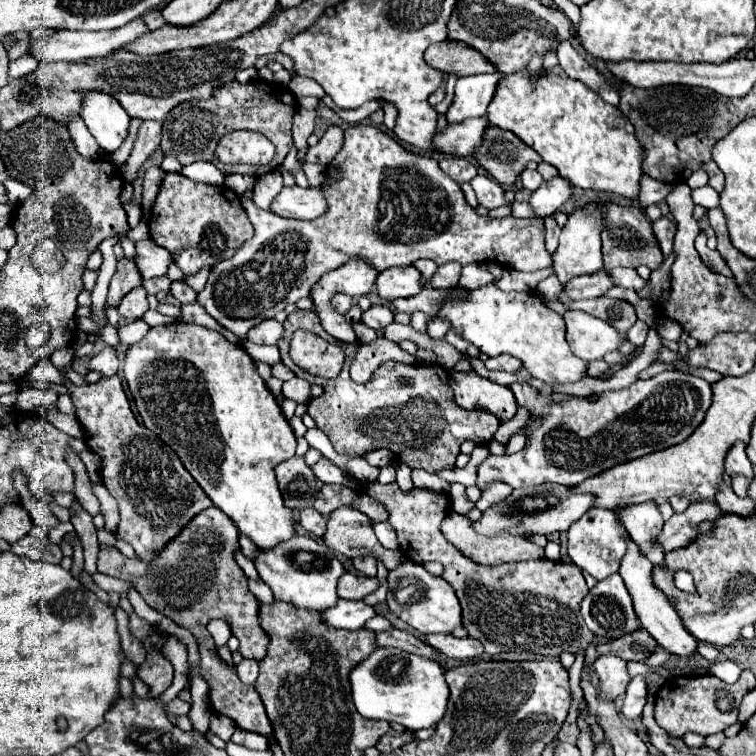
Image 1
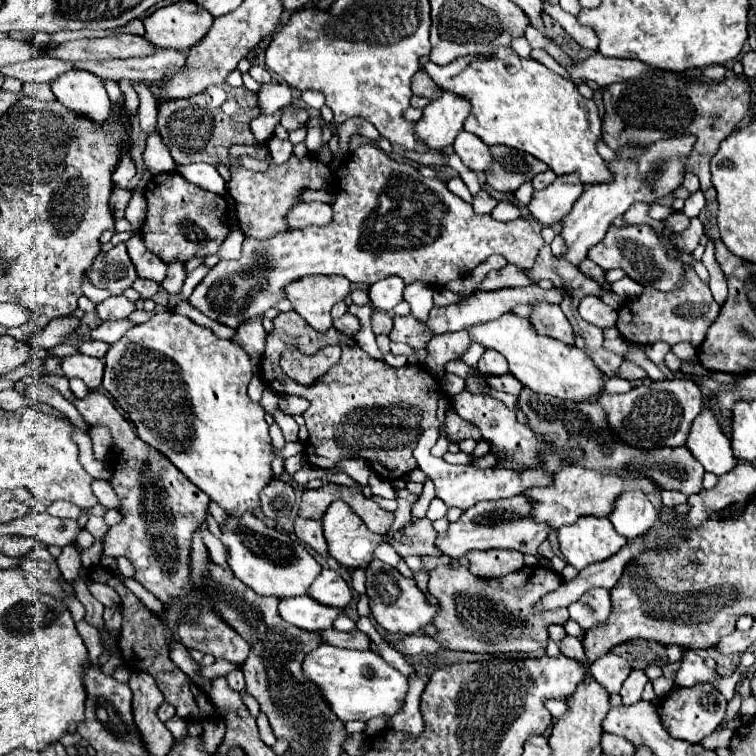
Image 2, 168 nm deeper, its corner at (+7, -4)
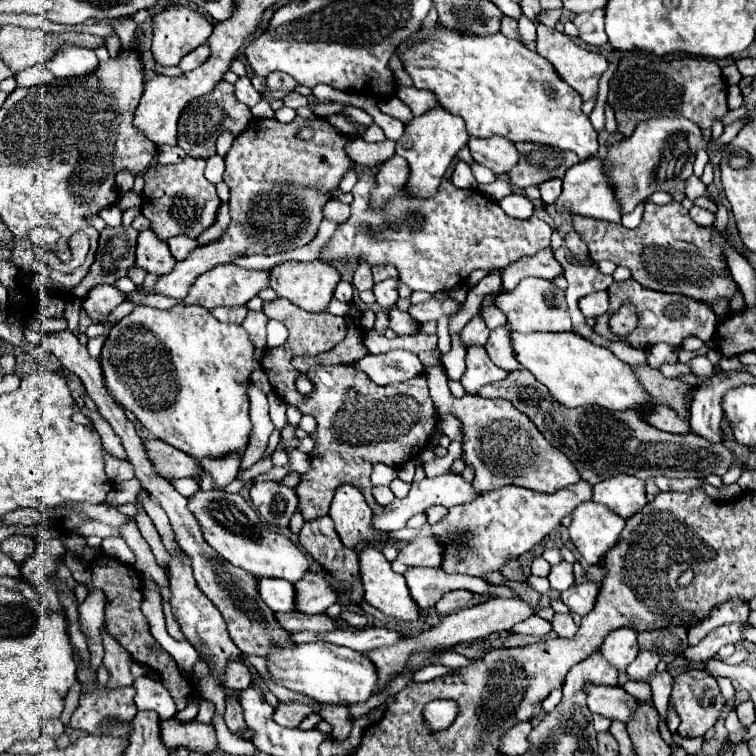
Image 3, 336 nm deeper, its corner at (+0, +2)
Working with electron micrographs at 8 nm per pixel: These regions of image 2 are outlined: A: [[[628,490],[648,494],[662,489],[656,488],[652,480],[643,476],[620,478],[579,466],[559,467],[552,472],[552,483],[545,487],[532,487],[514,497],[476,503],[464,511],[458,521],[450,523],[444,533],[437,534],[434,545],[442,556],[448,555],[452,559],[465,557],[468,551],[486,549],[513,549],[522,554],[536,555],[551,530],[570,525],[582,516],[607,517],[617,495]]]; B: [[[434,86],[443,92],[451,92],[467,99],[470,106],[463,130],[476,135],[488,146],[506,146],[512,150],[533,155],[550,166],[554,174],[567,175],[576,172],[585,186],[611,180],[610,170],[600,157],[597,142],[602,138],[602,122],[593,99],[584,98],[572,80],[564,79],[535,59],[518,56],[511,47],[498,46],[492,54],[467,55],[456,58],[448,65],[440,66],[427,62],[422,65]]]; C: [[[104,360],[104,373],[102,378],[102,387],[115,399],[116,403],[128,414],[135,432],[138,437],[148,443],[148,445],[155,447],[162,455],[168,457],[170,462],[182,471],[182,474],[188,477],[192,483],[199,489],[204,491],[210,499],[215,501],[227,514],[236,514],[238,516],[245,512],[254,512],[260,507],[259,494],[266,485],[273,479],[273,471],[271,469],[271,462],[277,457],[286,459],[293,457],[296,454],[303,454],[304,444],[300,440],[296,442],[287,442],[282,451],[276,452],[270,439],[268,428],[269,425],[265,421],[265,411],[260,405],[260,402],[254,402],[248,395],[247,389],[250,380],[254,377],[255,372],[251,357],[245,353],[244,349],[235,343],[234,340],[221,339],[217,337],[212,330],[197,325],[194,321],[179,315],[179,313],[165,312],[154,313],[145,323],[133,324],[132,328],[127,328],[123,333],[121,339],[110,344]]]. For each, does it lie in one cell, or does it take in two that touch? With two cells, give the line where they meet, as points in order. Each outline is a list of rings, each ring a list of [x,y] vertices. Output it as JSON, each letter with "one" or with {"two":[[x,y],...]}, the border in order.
{"A":{"two":[[520,495],[530,504],[528,515],[534,521],[542,522],[551,529]]},"B":"one","C":"one"}

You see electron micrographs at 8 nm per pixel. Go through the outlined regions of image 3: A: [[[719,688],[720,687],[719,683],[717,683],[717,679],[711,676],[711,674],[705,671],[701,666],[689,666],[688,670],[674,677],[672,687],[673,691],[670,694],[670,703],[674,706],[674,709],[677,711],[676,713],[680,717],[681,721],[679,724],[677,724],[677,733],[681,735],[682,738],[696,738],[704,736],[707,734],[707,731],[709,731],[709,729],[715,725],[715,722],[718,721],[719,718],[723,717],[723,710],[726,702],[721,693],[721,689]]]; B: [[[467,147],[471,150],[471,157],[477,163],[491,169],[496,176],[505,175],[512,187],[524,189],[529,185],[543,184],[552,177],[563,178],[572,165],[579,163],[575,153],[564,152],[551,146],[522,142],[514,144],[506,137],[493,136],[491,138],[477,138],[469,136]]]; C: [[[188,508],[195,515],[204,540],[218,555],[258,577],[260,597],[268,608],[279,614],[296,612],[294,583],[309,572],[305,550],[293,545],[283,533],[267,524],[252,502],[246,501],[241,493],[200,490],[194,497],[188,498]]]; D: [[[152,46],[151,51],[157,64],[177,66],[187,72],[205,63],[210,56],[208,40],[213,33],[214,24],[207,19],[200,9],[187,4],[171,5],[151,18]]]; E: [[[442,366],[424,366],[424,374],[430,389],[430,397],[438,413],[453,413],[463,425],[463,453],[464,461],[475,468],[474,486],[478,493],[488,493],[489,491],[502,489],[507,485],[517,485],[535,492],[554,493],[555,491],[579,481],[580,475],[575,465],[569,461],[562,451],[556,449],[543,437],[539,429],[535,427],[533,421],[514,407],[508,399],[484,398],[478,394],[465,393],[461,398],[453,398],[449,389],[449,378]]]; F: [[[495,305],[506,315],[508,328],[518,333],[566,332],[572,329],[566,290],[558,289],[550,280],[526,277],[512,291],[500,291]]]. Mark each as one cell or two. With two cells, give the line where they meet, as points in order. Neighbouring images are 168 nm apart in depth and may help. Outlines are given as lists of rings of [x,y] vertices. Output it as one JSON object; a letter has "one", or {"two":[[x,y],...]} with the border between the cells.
{"A":"one","B":{"two":[[515,144],[518,159],[504,174]]},"C":{"two":[[258,578],[278,577],[286,579],[293,584]]},"D":{"two":[[207,42],[205,41],[187,52],[176,65]]},"E":"one","F":"one"}

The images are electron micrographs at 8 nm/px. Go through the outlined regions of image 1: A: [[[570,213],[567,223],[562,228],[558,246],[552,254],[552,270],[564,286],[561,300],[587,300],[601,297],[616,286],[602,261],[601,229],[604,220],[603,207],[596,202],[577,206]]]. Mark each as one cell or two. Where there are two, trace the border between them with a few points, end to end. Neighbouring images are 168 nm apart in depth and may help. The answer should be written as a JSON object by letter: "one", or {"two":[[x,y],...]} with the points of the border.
{"A":{"two":[[603,270],[572,278],[564,286]]}}

